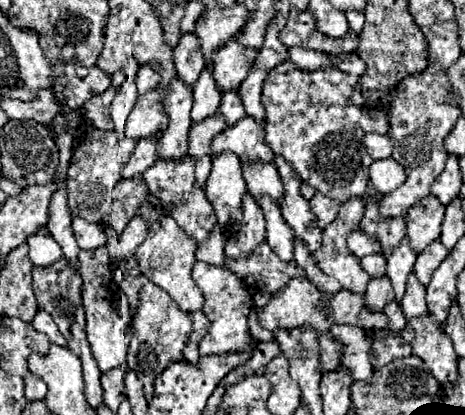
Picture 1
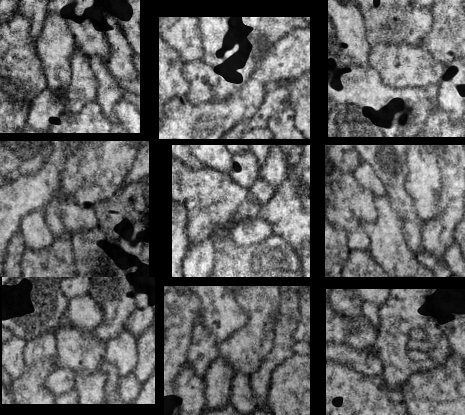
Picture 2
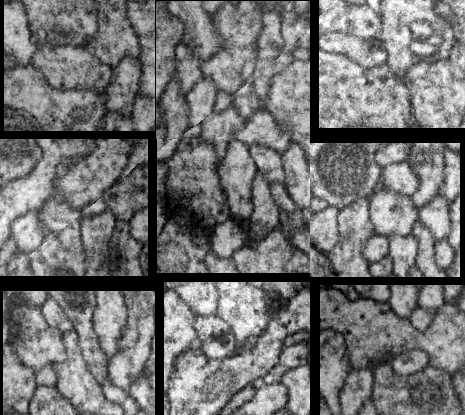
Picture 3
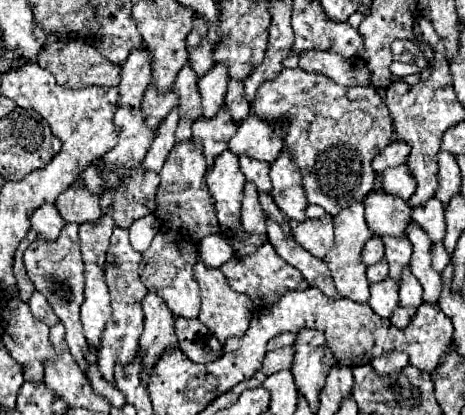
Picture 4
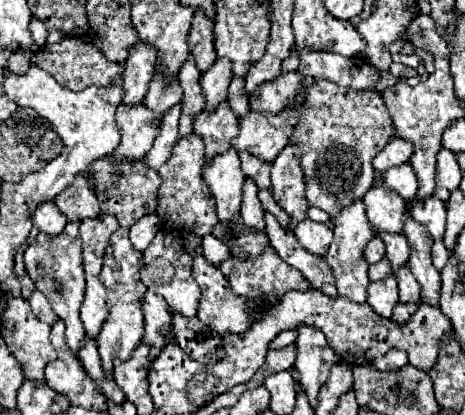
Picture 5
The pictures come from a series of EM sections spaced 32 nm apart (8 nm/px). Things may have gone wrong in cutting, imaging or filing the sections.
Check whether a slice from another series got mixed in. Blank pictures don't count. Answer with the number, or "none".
none

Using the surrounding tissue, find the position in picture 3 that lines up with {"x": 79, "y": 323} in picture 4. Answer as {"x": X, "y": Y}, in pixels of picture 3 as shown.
{"x": 91, "y": 328}

